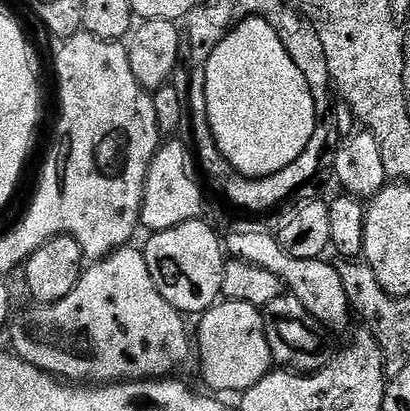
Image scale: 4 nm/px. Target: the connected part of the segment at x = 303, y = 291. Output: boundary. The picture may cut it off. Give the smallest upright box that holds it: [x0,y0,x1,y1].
[224,232,352,329]

